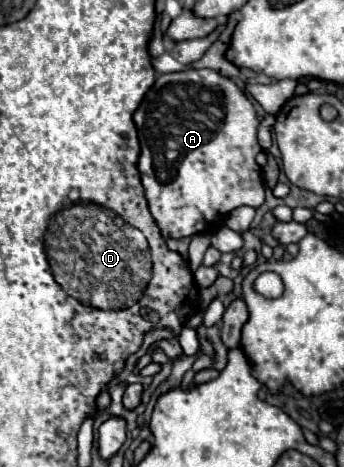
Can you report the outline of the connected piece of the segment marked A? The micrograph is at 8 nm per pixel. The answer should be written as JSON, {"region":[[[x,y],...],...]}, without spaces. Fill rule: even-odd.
{"region":[[[195,68],[161,74],[135,110],[133,122],[141,144],[137,170],[141,174],[149,212],[165,238],[179,240],[185,236],[209,232],[213,222],[223,222],[235,208],[259,208],[265,202],[261,166],[255,162],[255,156],[261,150],[257,142],[259,118],[243,88],[229,78],[217,74],[215,70]]]}

